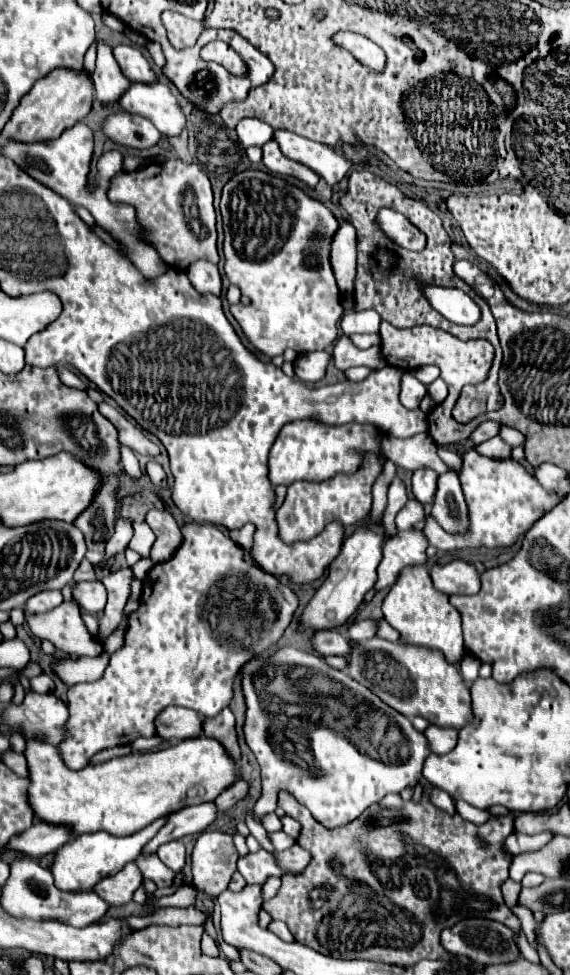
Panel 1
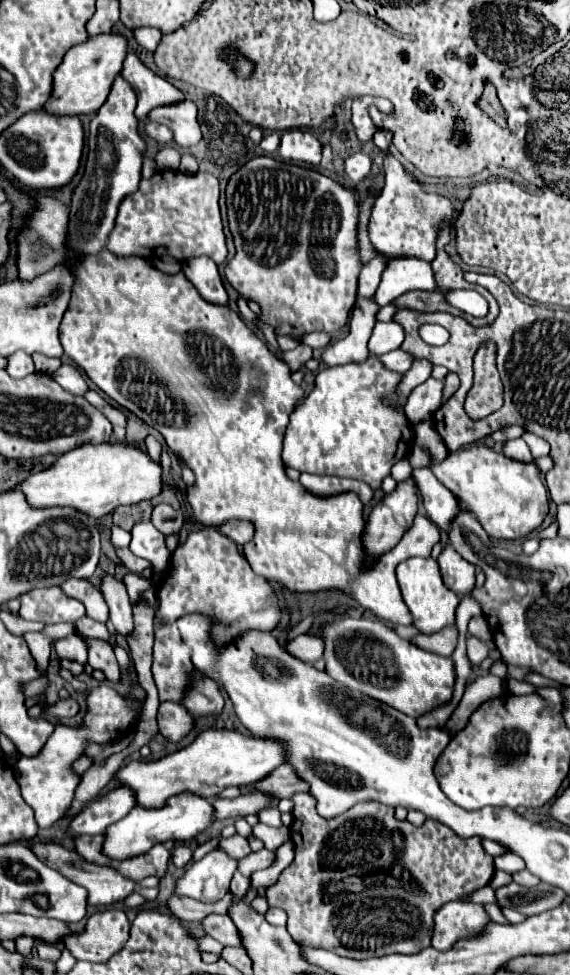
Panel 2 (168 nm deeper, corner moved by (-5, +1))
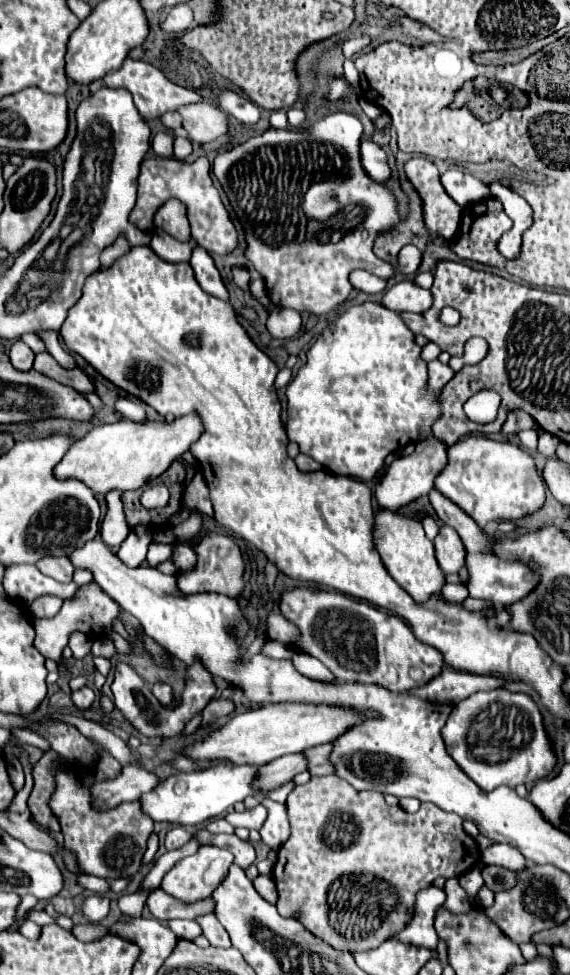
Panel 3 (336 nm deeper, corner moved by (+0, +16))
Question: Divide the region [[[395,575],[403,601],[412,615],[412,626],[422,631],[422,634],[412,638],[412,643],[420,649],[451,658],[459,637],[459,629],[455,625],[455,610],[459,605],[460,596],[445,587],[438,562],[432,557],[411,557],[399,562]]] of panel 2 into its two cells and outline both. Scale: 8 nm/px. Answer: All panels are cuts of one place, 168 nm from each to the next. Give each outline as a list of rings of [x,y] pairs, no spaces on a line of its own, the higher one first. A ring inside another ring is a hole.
[[[411,557],[399,562],[395,575],[405,601],[412,615],[412,626],[420,629],[422,634],[434,634],[445,626],[455,624],[455,613],[460,596],[445,587],[438,562],[432,557]]]
[[[452,624],[440,629],[439,632],[434,632],[434,634],[416,635],[411,641],[420,649],[451,658],[451,654],[457,647],[457,637],[459,637],[459,629],[457,629],[457,625]]]

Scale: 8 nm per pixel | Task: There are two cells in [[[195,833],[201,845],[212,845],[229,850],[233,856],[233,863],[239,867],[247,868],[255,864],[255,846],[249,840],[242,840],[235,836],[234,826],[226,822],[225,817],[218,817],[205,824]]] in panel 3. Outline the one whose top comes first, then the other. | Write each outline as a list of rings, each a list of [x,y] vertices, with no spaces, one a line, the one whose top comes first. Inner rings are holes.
[[[218,817],[205,824],[204,829],[211,834],[234,834],[234,826],[226,822],[225,817]]]
[[[201,827],[195,833],[201,845],[212,845],[218,848],[229,850],[233,856],[233,863],[239,867],[247,868],[251,864],[255,864],[256,851],[255,846],[249,840],[242,840],[235,834],[211,834],[204,827]]]

